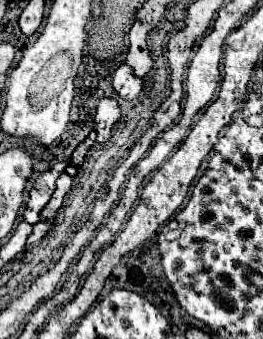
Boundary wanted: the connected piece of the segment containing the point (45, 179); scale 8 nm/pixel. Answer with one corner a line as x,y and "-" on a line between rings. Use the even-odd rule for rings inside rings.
58,162
54,164
48,172
42,172
36,180
34,180
34,186
30,190
30,200
26,204
26,210
24,210
24,220
30,222
30,224
36,224
40,220
40,212
44,210
44,206
48,204
54,188
56,188
56,180
58,176
64,172
64,168
68,166
70,162

